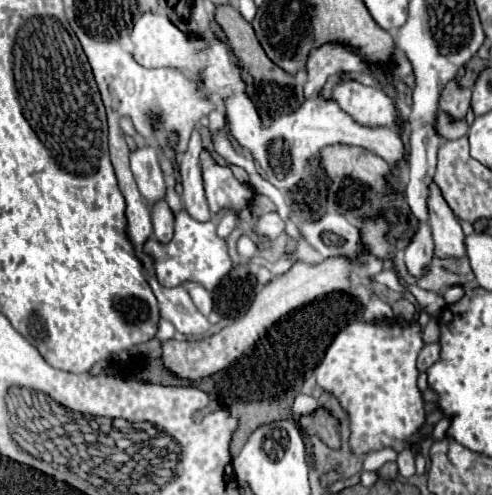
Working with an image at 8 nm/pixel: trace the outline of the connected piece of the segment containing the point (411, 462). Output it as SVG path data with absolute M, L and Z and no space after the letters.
M403 449L397 457L397 467L403 477L411 477L415 473L415 453L413 449Z

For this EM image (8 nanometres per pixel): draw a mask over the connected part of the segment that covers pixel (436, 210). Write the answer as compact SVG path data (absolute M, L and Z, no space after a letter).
M431 183L429 223L433 229L433 241L435 241L433 257L439 257L439 259L465 257L463 229L457 223L457 217L451 215L451 209L447 207L447 203L443 203L443 197L439 195L439 187L435 187L435 183Z

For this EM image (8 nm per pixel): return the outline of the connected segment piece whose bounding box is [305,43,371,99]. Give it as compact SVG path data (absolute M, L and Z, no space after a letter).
M327 43L311 53L311 65L307 65L307 83L305 83L305 99L317 97L327 77L339 71L361 71L371 73L367 63L351 51L347 45Z

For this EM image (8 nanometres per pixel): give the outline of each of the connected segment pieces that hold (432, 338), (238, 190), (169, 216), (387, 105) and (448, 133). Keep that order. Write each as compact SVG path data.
M431 319L423 329L423 341L435 343L437 339L439 339L439 323L437 323L437 319Z
M207 151L201 153L201 163L203 163L205 195L211 213L219 211L219 207L241 211L249 203L249 199L253 199L253 189L249 185L239 183L229 167L217 165Z
M159 199L151 207L151 223L153 223L155 239L159 239L161 243L167 243L167 239L171 239L173 235L173 211L169 209L165 199Z
M345 81L341 85L337 85L333 89L333 99L343 107L343 111L347 111L357 123L363 123L363 125L387 125L387 127L393 127L393 129L399 129L395 119L397 119L397 107L395 107L395 101L383 93L379 87L365 87L357 81Z
M441 111L437 131L445 139L459 139L459 137L467 135L467 123L465 123L465 119L461 119L459 123L451 123L451 119L447 119L447 113Z

